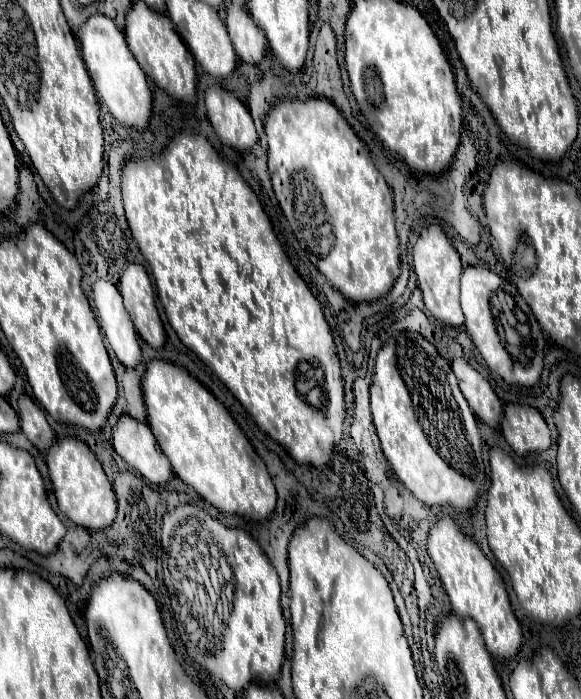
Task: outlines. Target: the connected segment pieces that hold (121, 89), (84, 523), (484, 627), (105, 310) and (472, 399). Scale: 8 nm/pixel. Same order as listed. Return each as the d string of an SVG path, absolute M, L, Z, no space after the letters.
M95 14L81 26L79 44L81 44L81 54L85 60L87 72L93 80L97 98L109 108L111 116L121 126L143 132L151 118L153 96L151 96L151 88L149 88L145 72L133 58L131 50L127 48L123 32L119 32L119 28L113 24L111 18L103 16L103 14Z
M63 438L53 444L53 448L47 452L47 466L51 474L51 482L55 486L55 498L59 510L77 526L97 532L105 530L113 524L117 516L117 500L115 492L111 488L111 482L107 480L99 460L95 454L87 448L85 442L77 438Z
M445 516L435 526L431 526L429 540L427 540L427 552L451 600L451 612L459 618L473 618L477 622L483 634L487 652L493 658L509 660L511 656L515 656L523 644L521 626L511 610L503 578L493 568L493 564L487 560L483 550L469 536L465 536L449 516Z
M103 278L97 280L93 284L93 302L103 334L107 336L117 360L125 368L135 368L141 362L139 336L133 328L129 314L125 312L117 286Z
M465 358L453 360L451 366L459 380L459 388L465 396L465 400L469 402L473 414L483 424L499 430L501 418L503 418L503 406L501 406L497 394L493 392L493 388L489 386L489 382L473 366L469 366Z

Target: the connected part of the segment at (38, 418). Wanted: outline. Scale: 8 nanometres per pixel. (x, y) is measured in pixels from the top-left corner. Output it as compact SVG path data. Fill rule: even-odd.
M23 394L19 400L19 414L21 414L21 432L31 440L31 444L39 452L47 452L55 440L55 434L47 424L45 412L29 396Z

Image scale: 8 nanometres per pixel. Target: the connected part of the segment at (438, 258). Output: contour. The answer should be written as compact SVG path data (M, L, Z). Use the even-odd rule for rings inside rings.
M433 224L421 232L419 240L413 246L413 266L419 280L419 290L423 294L423 304L429 314L447 326L463 326L463 312L459 306L459 278L463 272L463 264L457 250L443 234L441 226Z

